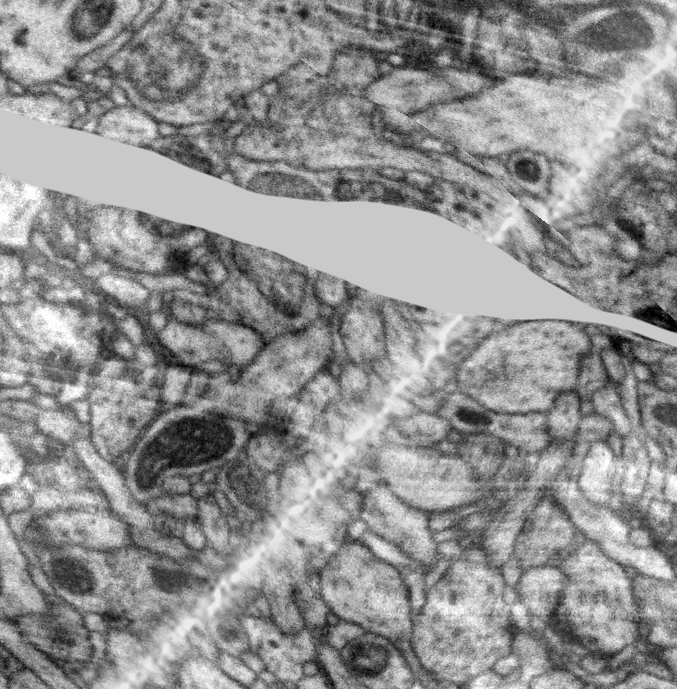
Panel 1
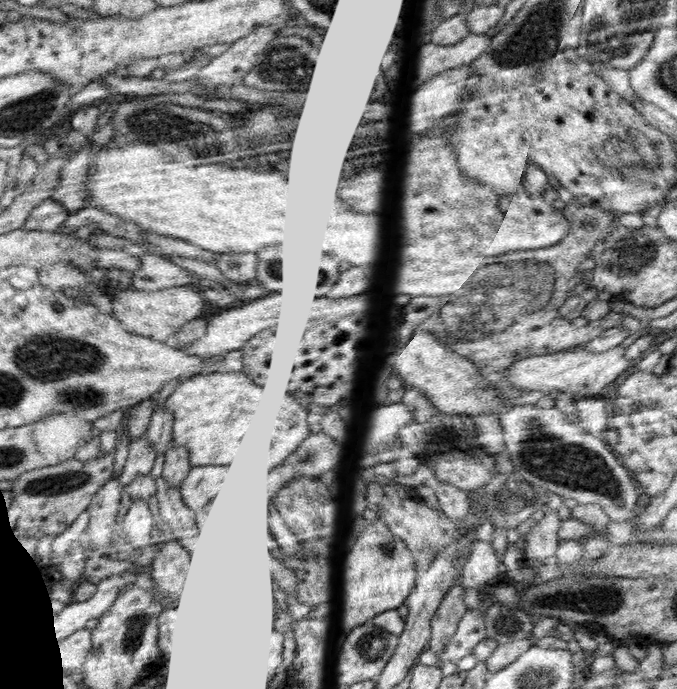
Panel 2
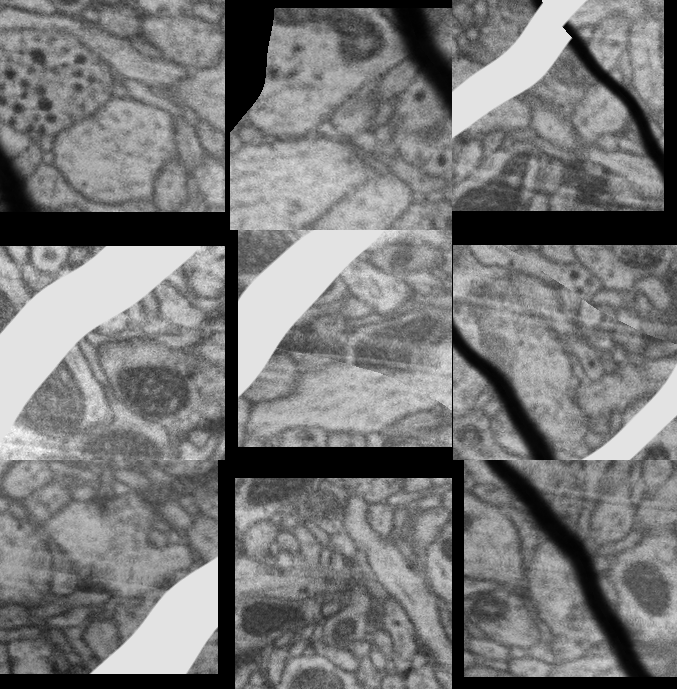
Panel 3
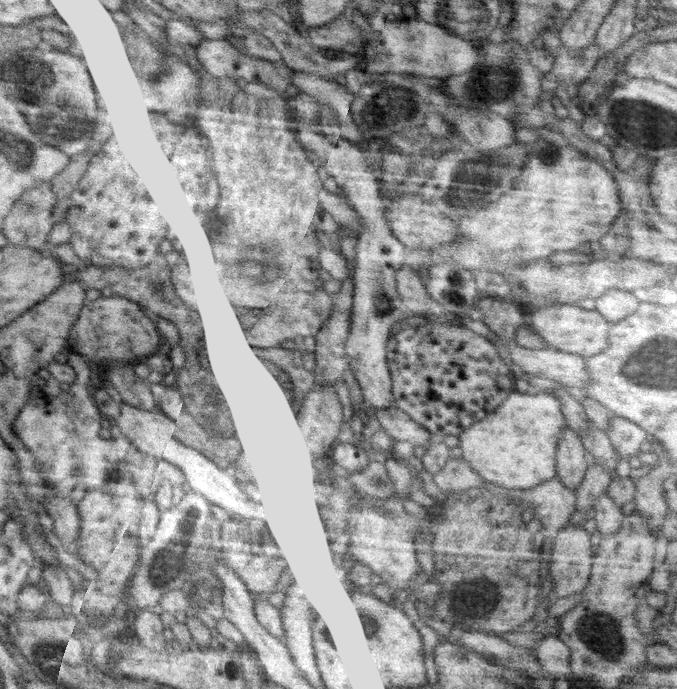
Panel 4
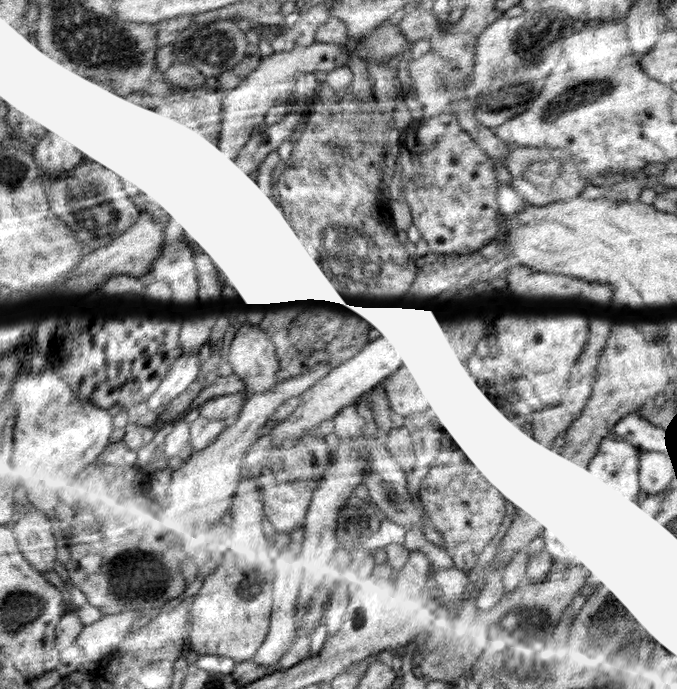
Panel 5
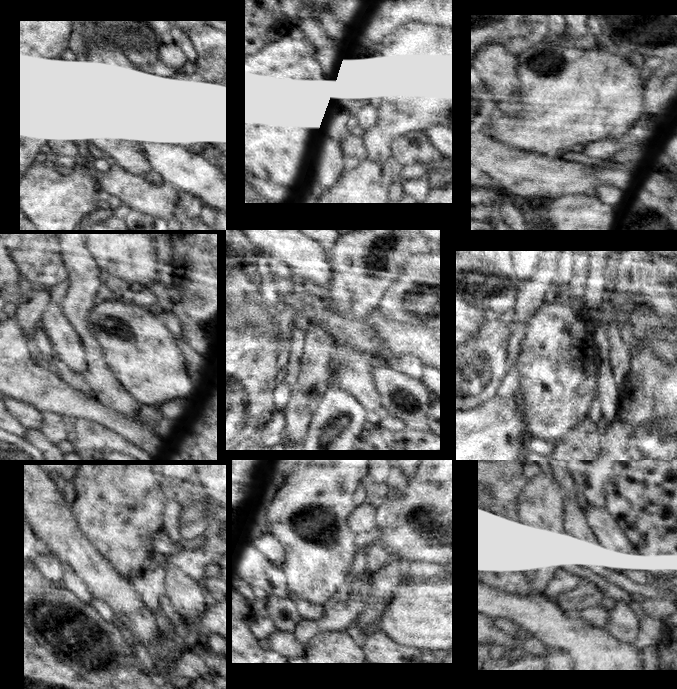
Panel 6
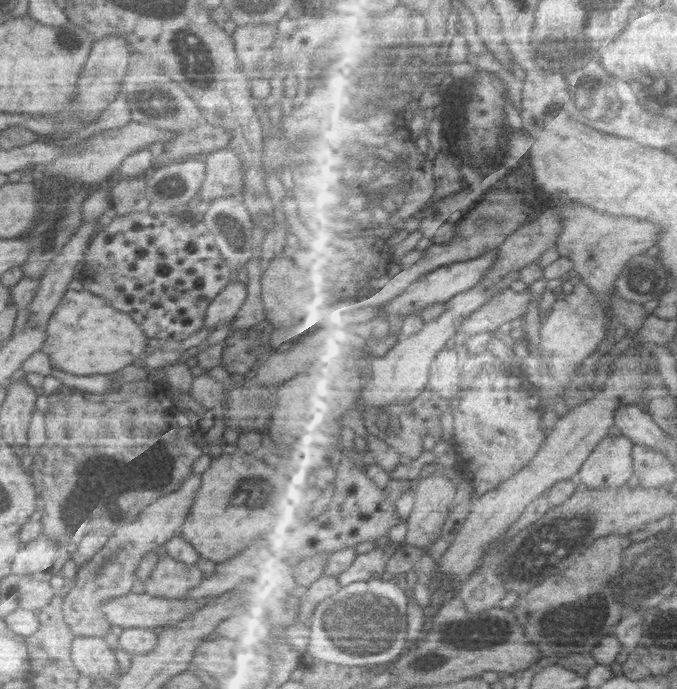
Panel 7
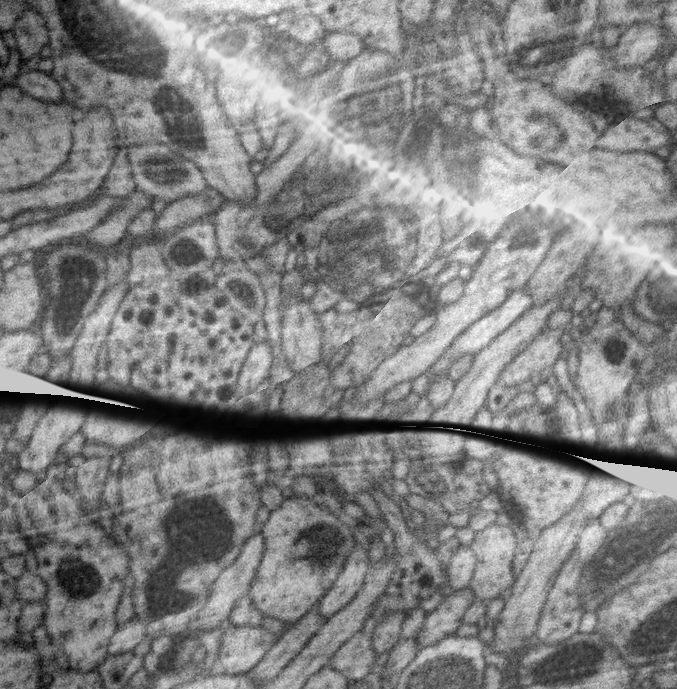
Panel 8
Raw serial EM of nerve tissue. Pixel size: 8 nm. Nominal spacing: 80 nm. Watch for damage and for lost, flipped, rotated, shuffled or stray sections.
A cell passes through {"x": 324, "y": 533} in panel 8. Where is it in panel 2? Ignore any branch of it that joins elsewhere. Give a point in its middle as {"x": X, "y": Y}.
{"x": 379, "y": 574}

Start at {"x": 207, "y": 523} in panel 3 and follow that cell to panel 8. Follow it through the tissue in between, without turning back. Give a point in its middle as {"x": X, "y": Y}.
{"x": 545, "y": 350}

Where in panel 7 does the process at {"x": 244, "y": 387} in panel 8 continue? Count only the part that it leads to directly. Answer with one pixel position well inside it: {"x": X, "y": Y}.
{"x": 223, "y": 309}

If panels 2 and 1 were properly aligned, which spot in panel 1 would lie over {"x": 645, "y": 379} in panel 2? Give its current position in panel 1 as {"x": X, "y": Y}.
{"x": 137, "y": 348}

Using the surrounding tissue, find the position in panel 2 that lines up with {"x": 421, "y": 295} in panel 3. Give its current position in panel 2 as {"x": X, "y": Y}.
{"x": 168, "y": 95}

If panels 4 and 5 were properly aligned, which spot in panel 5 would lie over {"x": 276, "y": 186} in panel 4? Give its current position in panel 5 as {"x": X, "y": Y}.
{"x": 329, "y": 170}

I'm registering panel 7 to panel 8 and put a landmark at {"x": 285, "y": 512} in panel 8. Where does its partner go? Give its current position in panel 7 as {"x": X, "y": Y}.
{"x": 229, "y": 458}

